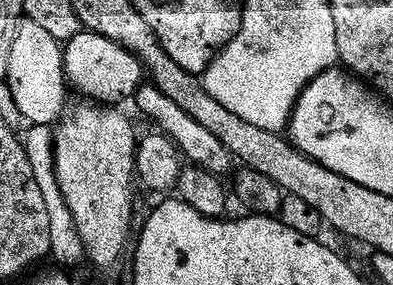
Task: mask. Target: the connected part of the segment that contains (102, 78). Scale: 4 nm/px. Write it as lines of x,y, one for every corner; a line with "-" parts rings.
82,30
70,43
64,44
65,77
74,92
79,91
86,100
97,105
121,105
124,99
132,100
135,95
133,83
133,55
117,43
107,41
95,33

